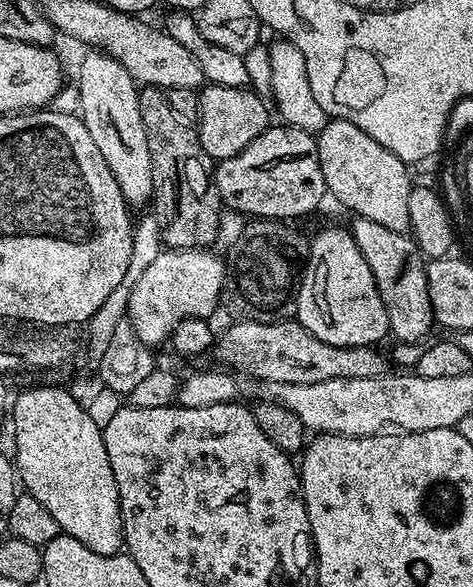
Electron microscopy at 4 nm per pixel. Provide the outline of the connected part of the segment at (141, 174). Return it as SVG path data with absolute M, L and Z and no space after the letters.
M86 51L82 62L78 65L76 86L79 93L77 112L80 114L84 127L88 127L88 135L92 135L96 147L100 147L100 155L104 155L104 163L116 175L116 183L120 183L120 191L126 204L131 207L151 204L154 188L152 187L152 159L148 151L148 135L144 135L144 119L140 119L140 86L128 71L112 55L101 51Z

